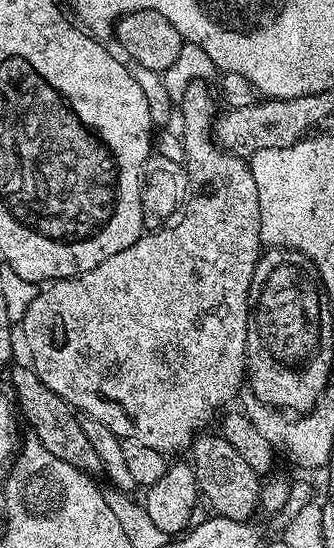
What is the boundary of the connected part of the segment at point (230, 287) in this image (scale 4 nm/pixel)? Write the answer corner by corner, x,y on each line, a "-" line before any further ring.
194,82
186,92
184,92
183,99
181,101
181,107
183,107
183,148
187,151
187,160
185,159
185,167
187,174
192,185
203,184
199,188
199,193
192,195
190,199
186,201
185,207
182,209
181,215
174,221
173,226
164,226
158,230
148,231
146,234
140,236
139,240
133,246
129,246
129,250
121,250
121,254
113,254
113,258
105,258
105,262
101,262
101,266
93,266
93,270
88,272
82,272
80,276
72,276
69,280
57,280
46,285
47,288
40,296
35,296
31,300
31,305
23,312
23,332
27,335
27,348
31,351
30,363
33,365
35,372
39,375
39,380
45,382
45,386
49,386
49,390
53,390
53,394
57,394
66,402
71,405
72,409
78,410
83,416
92,416
97,418
97,422
105,422
105,426
109,426
109,430
113,430
113,434
117,434
119,439
124,440
136,440
137,442
145,442
145,446
153,446
153,450
164,454
172,454
171,452
179,452
182,450
190,449
194,444
196,436
200,435
204,431
203,428
211,419
216,419
217,413
215,411
218,408
220,410
226,409
231,403
230,400
235,395
240,395
239,387
244,387
245,373
247,370
247,314
249,311
249,305
251,303
251,283
253,282
253,274
255,273
255,267
259,261
261,255
261,245
263,239
261,238
261,210
259,209
259,203
257,202
257,182
253,182
253,174
251,173
250,163
242,155
233,152
224,152
219,147
214,135
213,125
215,123
215,117
217,115
217,109
215,109
215,100
211,97
211,92
207,89
208,85
203,82

